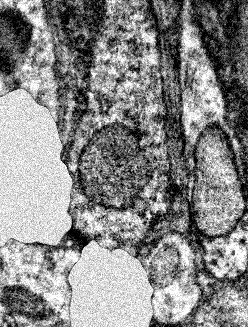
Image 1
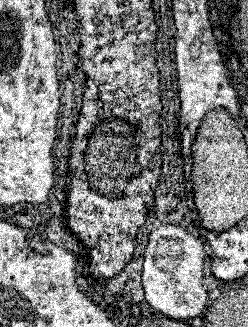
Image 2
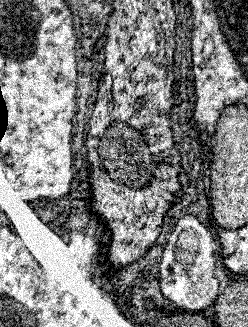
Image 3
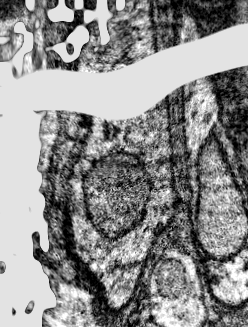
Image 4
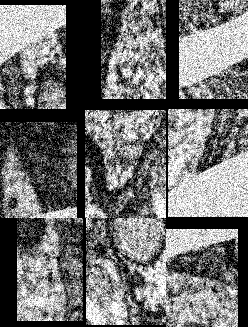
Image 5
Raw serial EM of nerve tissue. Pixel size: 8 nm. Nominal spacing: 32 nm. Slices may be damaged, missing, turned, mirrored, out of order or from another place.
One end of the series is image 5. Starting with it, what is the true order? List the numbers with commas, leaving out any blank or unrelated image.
5, 4, 1, 3, 2

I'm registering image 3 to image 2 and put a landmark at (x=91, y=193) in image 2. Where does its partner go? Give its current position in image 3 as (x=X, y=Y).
(x=113, y=180)

